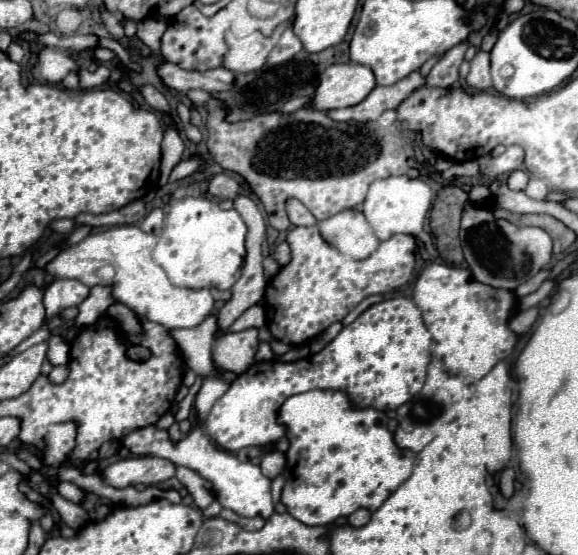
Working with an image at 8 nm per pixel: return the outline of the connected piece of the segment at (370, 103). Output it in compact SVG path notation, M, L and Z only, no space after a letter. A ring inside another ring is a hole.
M415 70L413 74L405 76L403 80L395 82L393 86L375 86L371 90L371 94L359 102L357 106L349 106L349 108L339 108L339 110L329 110L327 116L337 120L337 122L373 122L377 120L385 110L389 108L397 108L397 104L411 94L415 88L425 84L425 76Z

